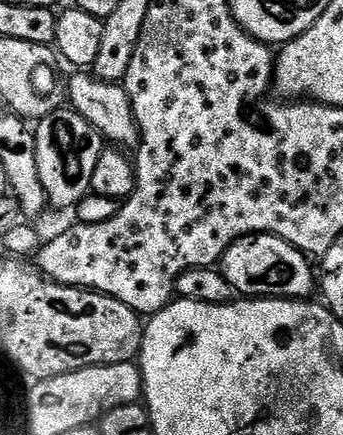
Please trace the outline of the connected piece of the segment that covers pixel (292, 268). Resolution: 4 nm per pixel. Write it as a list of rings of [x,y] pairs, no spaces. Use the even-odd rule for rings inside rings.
[[[249,234],[240,240],[236,240],[226,249],[220,269],[223,276],[232,284],[235,295],[246,298],[300,298],[309,299],[310,294],[316,290],[316,270],[312,267],[311,259],[302,251],[297,250],[292,244],[288,244],[284,239],[278,238],[274,234]]]

